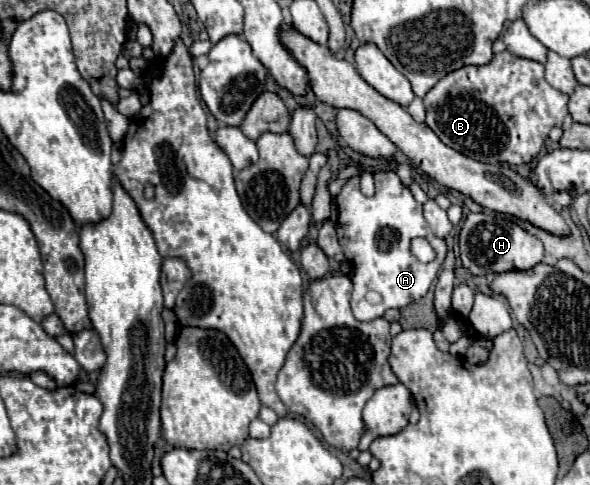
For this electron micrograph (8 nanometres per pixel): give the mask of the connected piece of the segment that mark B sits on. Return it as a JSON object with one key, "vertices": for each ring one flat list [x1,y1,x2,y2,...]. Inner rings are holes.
{"vertices":[[502,51,494,55,488,65,466,65,448,73,424,95,424,107,426,125,438,135,444,145,452,147,454,151,480,163,522,165,532,161,540,153,548,131,556,125,562,125,564,117,568,115,568,97,546,83,542,63]]}

